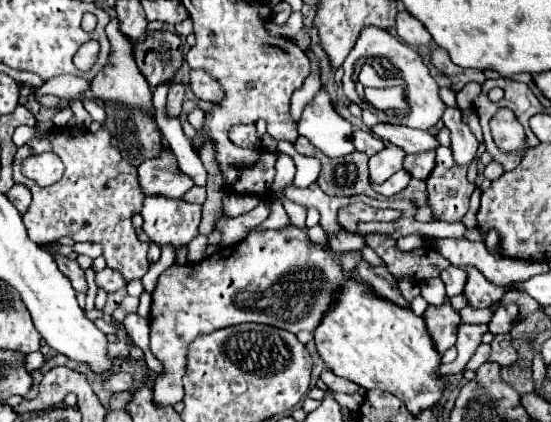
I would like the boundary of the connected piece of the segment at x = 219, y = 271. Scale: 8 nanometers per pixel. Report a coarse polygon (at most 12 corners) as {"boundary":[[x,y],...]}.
{"boundary":[[295,225],[253,231],[151,293],[153,401],[181,401],[195,337],[313,331],[341,263]]}

